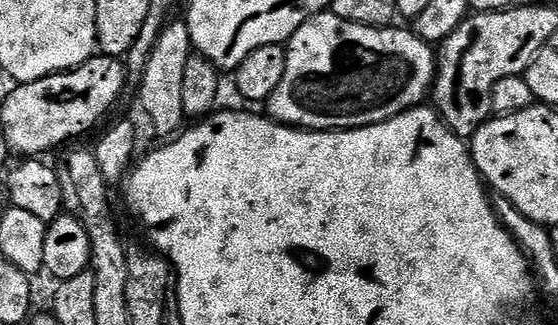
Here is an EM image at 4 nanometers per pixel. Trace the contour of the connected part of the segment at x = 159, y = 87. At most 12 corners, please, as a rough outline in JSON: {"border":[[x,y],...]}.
{"border":[[172,19],[149,54],[139,104],[156,134],[184,127],[186,19]]}

